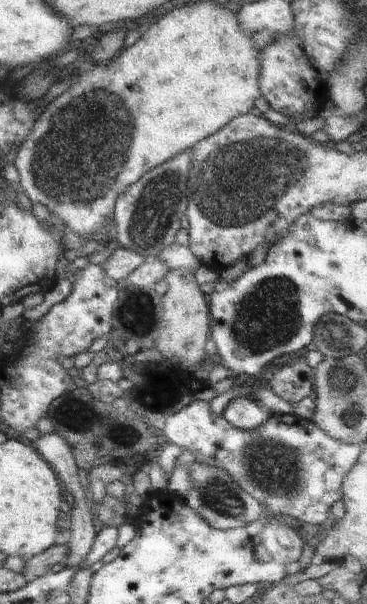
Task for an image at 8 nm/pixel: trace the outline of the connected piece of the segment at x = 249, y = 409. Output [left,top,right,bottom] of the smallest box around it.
[223,396,268,430]

